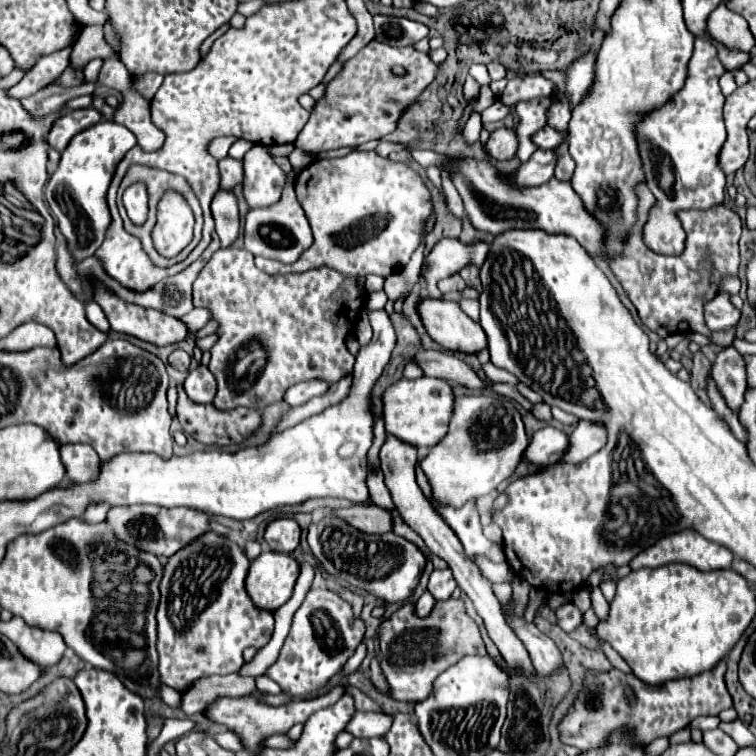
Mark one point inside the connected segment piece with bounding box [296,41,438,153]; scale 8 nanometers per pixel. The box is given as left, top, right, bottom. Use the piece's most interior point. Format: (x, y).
(365, 101)

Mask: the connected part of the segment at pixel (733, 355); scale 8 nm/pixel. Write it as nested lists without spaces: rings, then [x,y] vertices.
[[[730,345],[724,347],[712,365],[712,377],[722,391],[724,399],[728,399],[728,405],[732,409],[740,409],[744,401],[744,393],[748,389],[746,385],[746,363],[744,357]]]

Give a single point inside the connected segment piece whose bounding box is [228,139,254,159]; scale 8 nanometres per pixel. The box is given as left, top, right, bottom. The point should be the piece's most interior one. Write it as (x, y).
(241, 146)

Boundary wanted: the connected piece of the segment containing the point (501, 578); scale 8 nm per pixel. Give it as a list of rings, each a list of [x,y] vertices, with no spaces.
[[[478,557],[476,565],[480,567],[482,574],[492,583],[510,583],[514,579],[514,572],[507,562],[495,564],[488,559],[484,559],[484,557]]]

